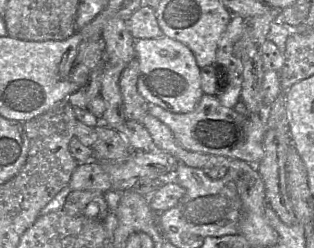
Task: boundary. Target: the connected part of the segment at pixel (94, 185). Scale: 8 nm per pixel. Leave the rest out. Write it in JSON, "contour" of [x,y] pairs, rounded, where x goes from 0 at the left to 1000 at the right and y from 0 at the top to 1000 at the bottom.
{"contour":[[[287,645],[248,661],[226,710],[220,754],[229,770],[312,770],[334,782],[354,762],[354,734],[322,653]]]}

